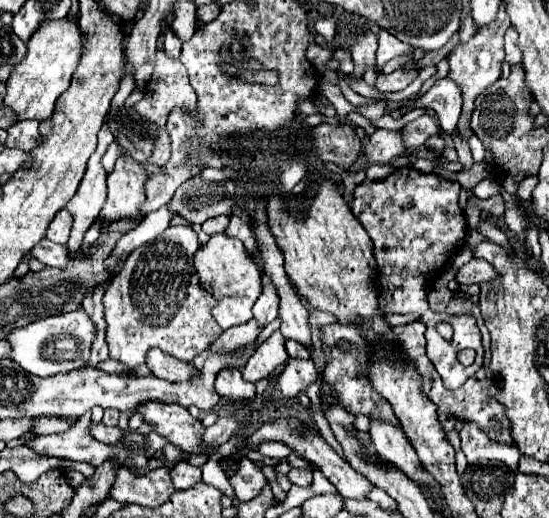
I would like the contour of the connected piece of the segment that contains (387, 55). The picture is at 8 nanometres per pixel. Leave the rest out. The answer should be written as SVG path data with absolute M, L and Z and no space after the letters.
M379 31L379 49L377 49L377 69L383 69L387 61L391 61L397 55L409 53L411 47L407 43L401 43L397 37L393 37L387 31Z

